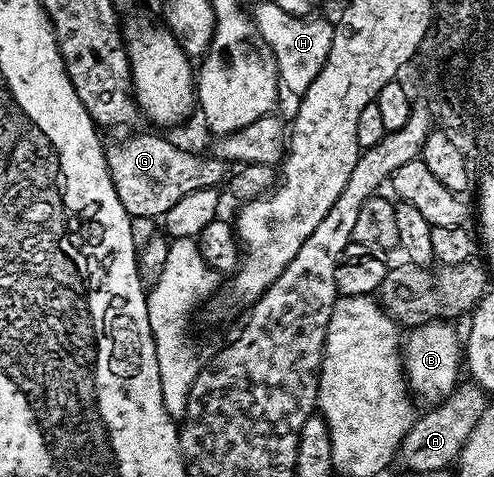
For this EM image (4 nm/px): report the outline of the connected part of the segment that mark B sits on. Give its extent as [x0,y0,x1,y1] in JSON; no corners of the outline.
[402,321,462,409]

